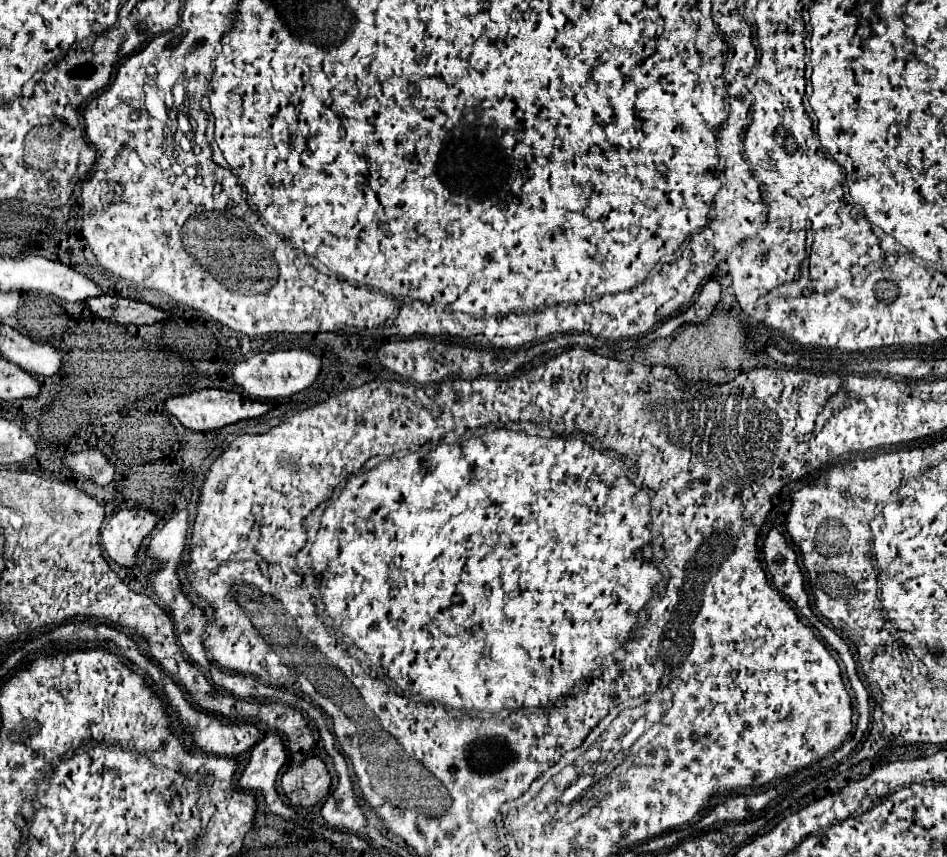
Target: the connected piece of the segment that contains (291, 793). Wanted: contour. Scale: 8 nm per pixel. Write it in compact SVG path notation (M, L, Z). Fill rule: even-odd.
M318 756L306 758L300 766L282 774L282 790L292 806L308 808L320 802L330 790L330 774Z

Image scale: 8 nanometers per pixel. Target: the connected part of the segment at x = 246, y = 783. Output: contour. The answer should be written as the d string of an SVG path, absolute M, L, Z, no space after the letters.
M264 736L250 752L250 760L238 778L238 788L244 792L258 792L266 802L266 810L284 818L296 820L296 812L282 802L276 792L276 776L286 762L286 748L280 736Z

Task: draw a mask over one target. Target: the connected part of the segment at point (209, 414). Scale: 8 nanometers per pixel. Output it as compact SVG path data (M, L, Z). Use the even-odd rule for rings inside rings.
M194 390L190 394L180 394L180 396L170 396L164 400L164 410L168 410L174 418L180 420L182 426L194 432L206 432L206 430L216 430L226 424L234 424L238 420L246 418L258 418L270 410L270 404L252 400L248 396L236 394L236 392L226 392L226 390Z

